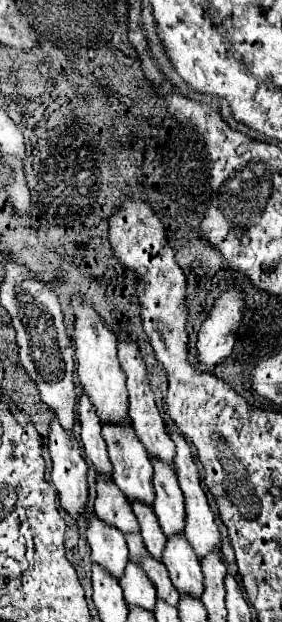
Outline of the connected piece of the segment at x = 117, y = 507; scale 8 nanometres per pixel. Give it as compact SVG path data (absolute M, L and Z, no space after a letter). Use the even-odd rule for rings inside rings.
M98 477L96 489L96 517L106 525L116 527L120 533L140 533L140 525L132 513L132 507L126 501L126 497L122 497L122 493L114 489L114 481L110 477Z

